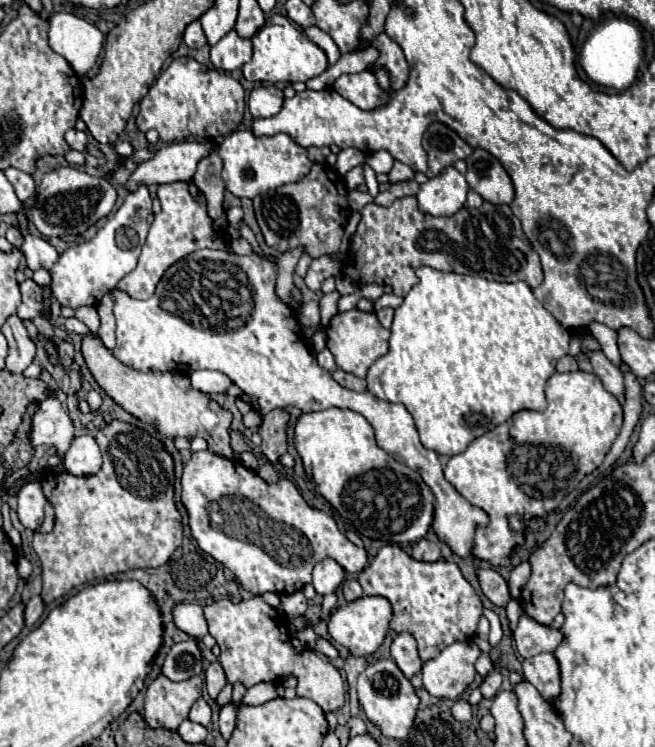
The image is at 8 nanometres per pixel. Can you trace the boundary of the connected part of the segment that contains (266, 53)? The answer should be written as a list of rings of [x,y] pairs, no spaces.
[[[273,16],[261,26],[251,38],[253,44],[253,60],[243,66],[243,74],[247,80],[259,82],[307,82],[313,76],[319,76],[327,68],[325,52],[311,42],[297,26],[293,26],[287,18]]]

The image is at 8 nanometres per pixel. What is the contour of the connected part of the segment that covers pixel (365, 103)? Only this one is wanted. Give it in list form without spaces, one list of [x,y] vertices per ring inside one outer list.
[[[357,72],[357,74],[341,74],[333,88],[363,110],[373,110],[387,102],[387,94],[379,88],[375,76],[371,72]]]

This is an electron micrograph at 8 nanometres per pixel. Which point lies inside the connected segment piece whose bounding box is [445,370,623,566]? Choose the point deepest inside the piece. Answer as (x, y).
(527, 465)

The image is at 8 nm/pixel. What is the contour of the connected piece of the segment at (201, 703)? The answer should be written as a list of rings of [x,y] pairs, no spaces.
[[[199,698],[193,704],[193,708],[189,712],[189,720],[191,722],[197,722],[197,724],[203,724],[203,726],[207,726],[211,722],[211,708],[207,706],[207,702],[203,698]]]

